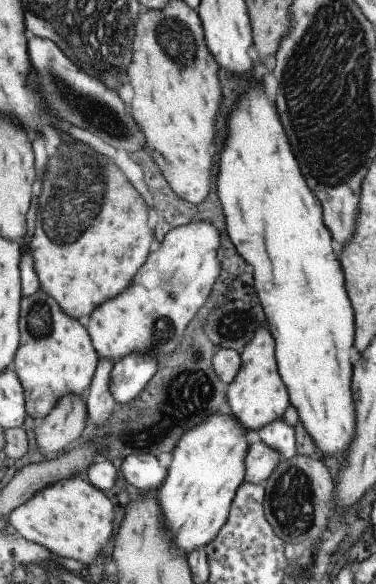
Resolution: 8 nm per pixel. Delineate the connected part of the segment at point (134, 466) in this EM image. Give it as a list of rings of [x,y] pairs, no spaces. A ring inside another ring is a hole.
[[[132,455],[121,465],[122,475],[130,485],[142,491],[156,491],[165,481],[167,470],[154,455]]]

